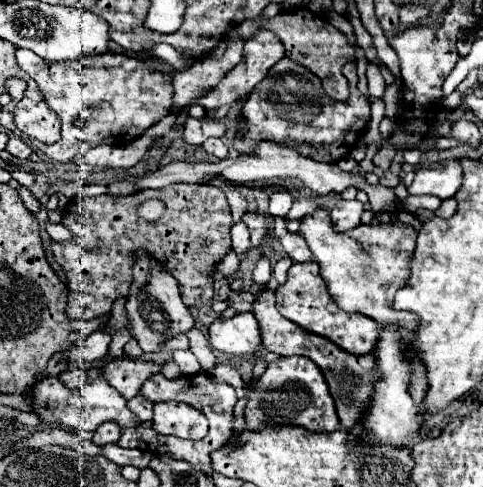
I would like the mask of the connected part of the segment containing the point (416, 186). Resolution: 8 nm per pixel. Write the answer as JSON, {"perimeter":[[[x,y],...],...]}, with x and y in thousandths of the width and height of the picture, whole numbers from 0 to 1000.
{"perimeter":[[[928,331],[907,347],[865,347],[845,396],[853,400],[899,400],[932,409],[957,380],[957,347],[944,331]]]}

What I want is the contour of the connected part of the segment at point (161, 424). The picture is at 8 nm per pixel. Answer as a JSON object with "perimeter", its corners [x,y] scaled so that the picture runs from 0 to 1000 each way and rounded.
{"perimeter":[[[369,823],[323,828],[315,877],[335,893],[414,901],[414,877],[381,877],[381,828],[369,828]]]}

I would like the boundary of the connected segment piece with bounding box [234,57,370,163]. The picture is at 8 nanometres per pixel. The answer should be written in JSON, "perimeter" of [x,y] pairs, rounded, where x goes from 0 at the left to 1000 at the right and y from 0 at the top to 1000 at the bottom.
{"perimeter":[[[584,117],[505,207],[501,236],[513,248],[513,265],[505,285],[484,290],[484,302],[497,314],[518,314],[530,290],[559,285],[571,294],[592,294],[650,331],[696,335],[733,306],[766,248],[762,203],[741,187],[737,170],[741,154],[733,138],[725,162],[725,211],[687,207],[675,199],[667,166],[650,158],[650,150],[613,125],[600,125],[600,117]]]}

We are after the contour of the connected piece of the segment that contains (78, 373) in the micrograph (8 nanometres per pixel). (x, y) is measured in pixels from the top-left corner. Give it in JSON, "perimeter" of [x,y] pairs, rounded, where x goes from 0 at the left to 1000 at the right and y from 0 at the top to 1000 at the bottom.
{"perimeter":[[[141,758],[124,770],[124,782],[145,799],[161,799],[178,786],[178,774],[182,774],[178,758]]]}

